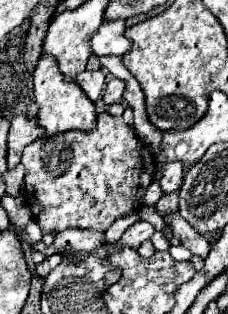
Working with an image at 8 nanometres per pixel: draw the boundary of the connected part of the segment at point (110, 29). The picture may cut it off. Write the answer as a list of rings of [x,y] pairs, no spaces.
[[[106,20],[92,38],[92,52],[96,56],[122,56],[132,42],[124,36],[124,20]]]

